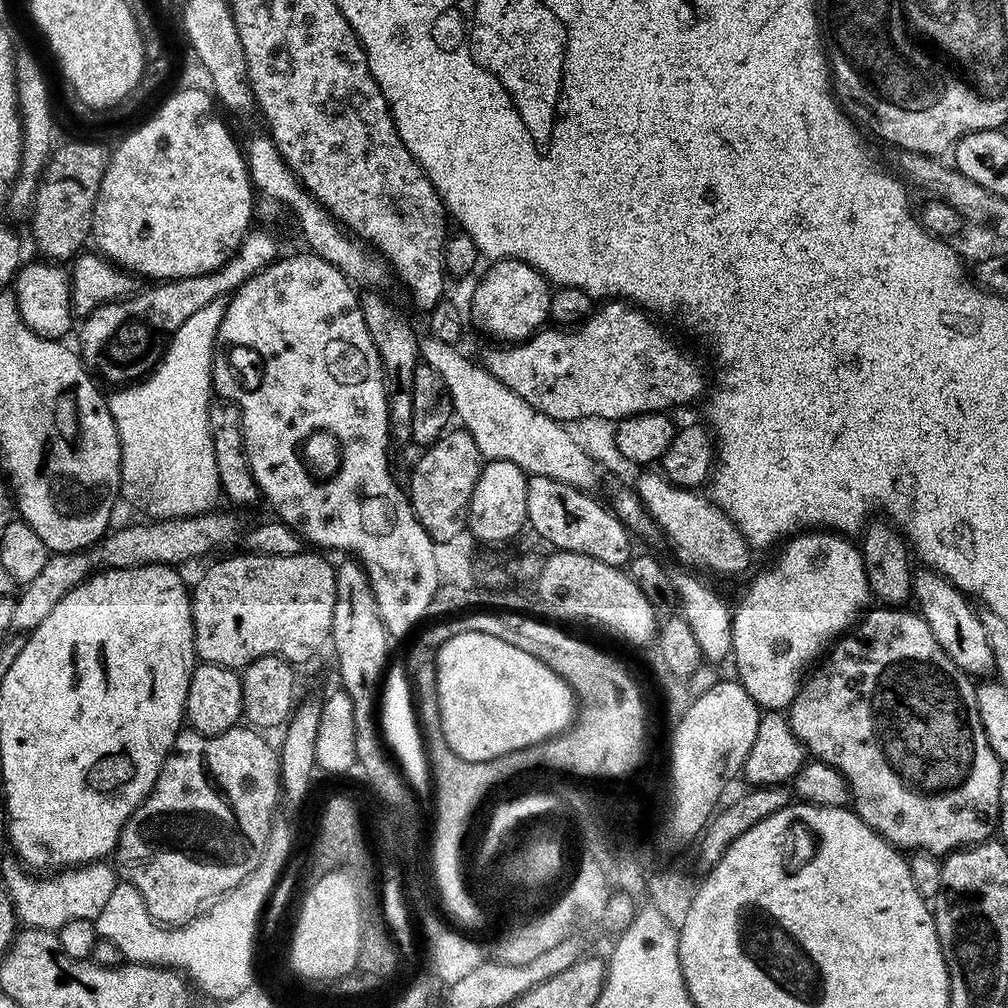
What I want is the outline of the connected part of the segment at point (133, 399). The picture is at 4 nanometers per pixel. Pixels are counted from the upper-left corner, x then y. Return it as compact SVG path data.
M190 314L190 318L186 318L186 322L182 322L182 326L178 326L175 332L175 338L168 341L166 351L159 357L158 366L153 368L147 376L143 377L139 382L133 382L127 386L120 386L115 389L113 396L107 397L108 409L116 423L118 430L118 438L120 439L120 482L118 485L119 491L128 500L137 500L142 507L148 512L153 512L153 517L169 518L169 517L190 517L202 515L206 512L213 511L217 507L216 499L221 499L222 493L220 490L220 479L218 478L218 465L214 462L214 442L210 442L210 422L208 421L208 405L213 403L214 393L211 383L204 382L204 385L199 388L200 376L196 372L191 372L192 363L196 360L196 355L199 354L200 348L205 348L208 354L216 351L216 330L213 321L204 320L205 317L201 314Z

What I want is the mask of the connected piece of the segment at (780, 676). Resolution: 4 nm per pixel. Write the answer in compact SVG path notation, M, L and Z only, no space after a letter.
M804 530L785 539L782 544L784 549L777 554L776 561L769 568L762 569L749 582L740 605L735 605L732 613L730 655L736 659L735 675L738 682L761 709L787 709L817 657L837 637L847 633L865 611L864 603L870 599L870 591L863 554L855 543L852 545L848 540L851 539L847 535L837 534L831 530Z

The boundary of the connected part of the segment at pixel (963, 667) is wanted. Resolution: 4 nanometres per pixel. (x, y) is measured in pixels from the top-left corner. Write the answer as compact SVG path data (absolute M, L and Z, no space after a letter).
M926 566L913 573L912 593L913 601L918 601L919 615L923 616L934 638L942 646L943 652L951 658L961 672L972 678L989 677L995 671L993 651L990 650L980 615L968 604L967 595L954 587L943 575Z

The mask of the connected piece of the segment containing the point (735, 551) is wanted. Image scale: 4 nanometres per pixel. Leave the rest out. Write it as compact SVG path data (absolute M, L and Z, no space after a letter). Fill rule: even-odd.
M644 470L634 483L634 489L657 529L672 543L672 548L693 569L721 572L734 576L744 572L754 555L748 539L740 533L736 523L707 495L690 488L679 488L670 483L659 470ZM704 495L704 496L700 496ZM696 567L696 568L695 568Z

